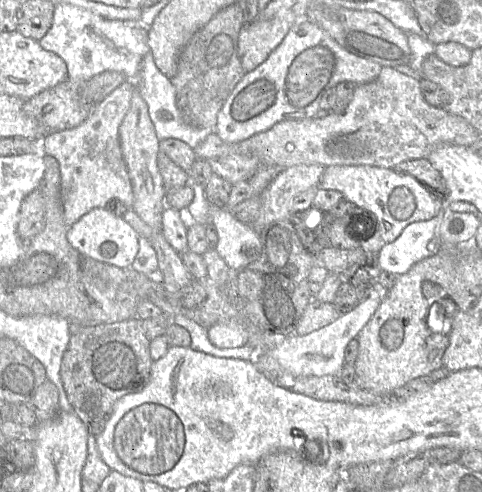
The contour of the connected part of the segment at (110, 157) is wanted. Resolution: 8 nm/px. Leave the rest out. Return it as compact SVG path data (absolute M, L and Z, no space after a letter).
M125 81L103 101L94 105L91 113L82 123L73 128L47 133L41 141L41 152L54 157L59 164L63 216L67 226L77 222L93 208L104 207L109 198L119 198L127 209L132 209L132 185L120 148L119 127L130 108L134 90L134 82Z

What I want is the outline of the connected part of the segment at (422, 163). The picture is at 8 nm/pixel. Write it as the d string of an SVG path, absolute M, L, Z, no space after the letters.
M427 158L407 160L392 169L398 173L415 177L432 194L440 199L445 199L447 194L446 182L442 174L433 167Z

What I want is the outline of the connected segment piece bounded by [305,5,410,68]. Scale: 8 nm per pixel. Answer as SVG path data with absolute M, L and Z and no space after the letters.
M310 5L305 18L325 30L341 47L356 56L376 62L382 67L409 65L410 48L407 35L377 12Z

